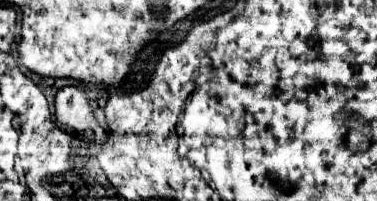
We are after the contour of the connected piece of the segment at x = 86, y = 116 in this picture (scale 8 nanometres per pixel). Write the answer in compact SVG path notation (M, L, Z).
M65 87L55 97L55 119L59 125L73 129L81 139L97 139L105 135L93 117L93 103L77 87Z

